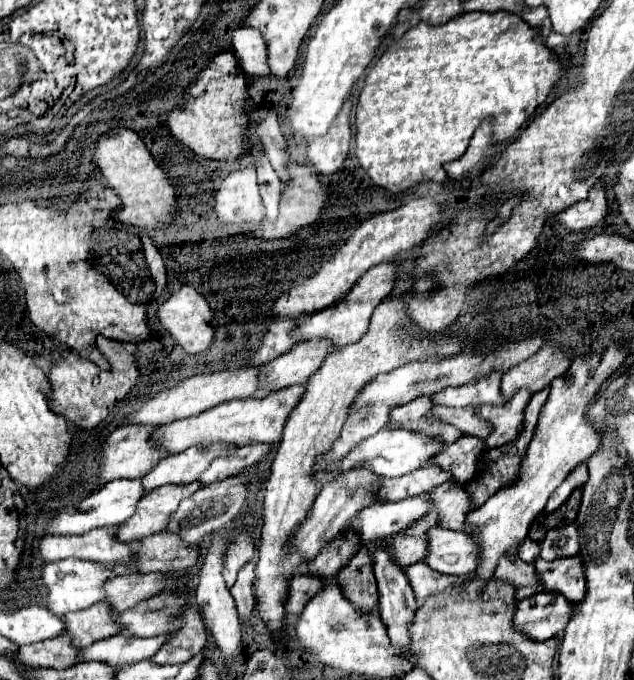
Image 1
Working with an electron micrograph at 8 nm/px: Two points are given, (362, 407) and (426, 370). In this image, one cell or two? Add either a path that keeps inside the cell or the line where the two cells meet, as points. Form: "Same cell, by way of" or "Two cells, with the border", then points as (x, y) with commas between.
Same cell, by way of (391, 389)

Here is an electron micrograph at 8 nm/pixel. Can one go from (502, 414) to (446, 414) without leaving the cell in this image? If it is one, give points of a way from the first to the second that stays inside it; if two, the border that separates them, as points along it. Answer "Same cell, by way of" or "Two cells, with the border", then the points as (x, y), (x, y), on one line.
Two cells, with the border (477, 408), (479, 416), (482, 417), (483, 420), (486, 420), (492, 426), (490, 436), (486, 440)

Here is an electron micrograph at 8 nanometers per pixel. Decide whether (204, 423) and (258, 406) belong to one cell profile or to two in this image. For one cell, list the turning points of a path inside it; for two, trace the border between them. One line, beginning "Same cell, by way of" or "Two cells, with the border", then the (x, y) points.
Same cell, by way of (218, 424)

